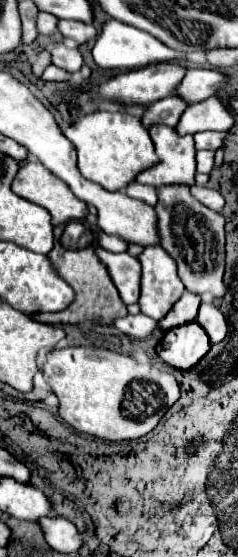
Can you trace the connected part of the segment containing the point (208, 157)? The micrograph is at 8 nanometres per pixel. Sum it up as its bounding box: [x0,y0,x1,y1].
[196,150,214,172]

